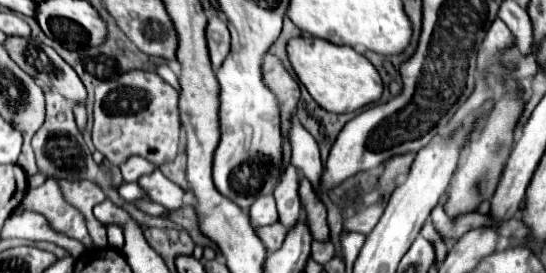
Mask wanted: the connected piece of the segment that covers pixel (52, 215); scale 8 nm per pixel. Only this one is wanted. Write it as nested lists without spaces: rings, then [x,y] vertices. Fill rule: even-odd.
[[[47,178],[41,186],[29,188],[23,198],[23,208],[43,214],[49,220],[53,230],[71,236],[71,238],[83,242],[85,246],[91,246],[85,218],[75,206],[71,206],[63,198],[59,182],[53,182]]]

